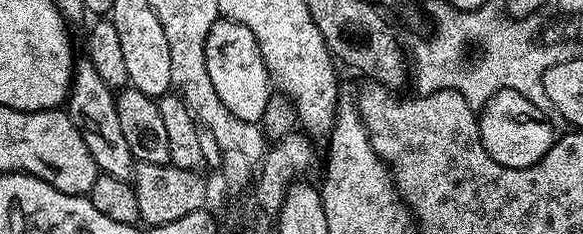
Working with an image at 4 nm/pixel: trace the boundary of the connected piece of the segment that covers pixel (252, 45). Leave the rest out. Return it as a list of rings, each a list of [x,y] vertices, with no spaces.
[[[223,18],[210,26],[210,34],[206,38],[206,70],[210,73],[210,82],[214,82],[214,90],[218,90],[218,98],[222,98],[230,114],[238,114],[238,118],[251,124],[259,122],[262,110],[266,110],[270,81],[258,42],[246,26]]]

